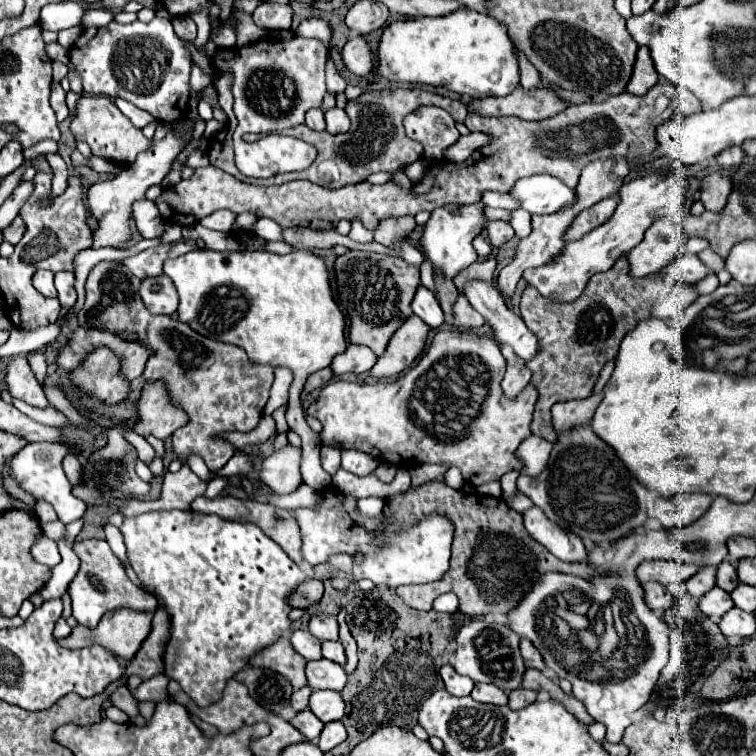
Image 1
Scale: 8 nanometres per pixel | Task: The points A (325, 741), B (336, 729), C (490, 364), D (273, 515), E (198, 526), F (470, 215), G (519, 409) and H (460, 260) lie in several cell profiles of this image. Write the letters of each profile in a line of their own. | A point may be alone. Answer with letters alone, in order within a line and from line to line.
A B
C G
D
E
F H

